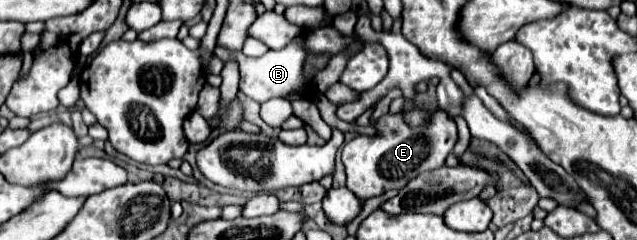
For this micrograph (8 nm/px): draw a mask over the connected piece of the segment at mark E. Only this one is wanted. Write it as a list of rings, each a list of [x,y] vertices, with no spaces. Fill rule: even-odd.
[[[436,111],[430,119],[430,125],[420,129],[408,127],[402,115],[384,115],[376,121],[376,127],[380,131],[378,137],[360,135],[354,141],[348,141],[342,149],[342,161],[346,165],[348,177],[346,187],[364,201],[390,189],[402,189],[404,183],[416,175],[442,167],[458,141],[456,121],[450,119],[444,111]]]

